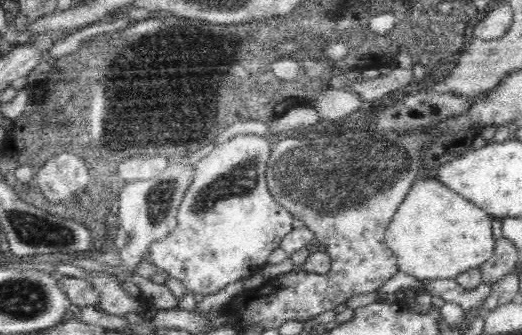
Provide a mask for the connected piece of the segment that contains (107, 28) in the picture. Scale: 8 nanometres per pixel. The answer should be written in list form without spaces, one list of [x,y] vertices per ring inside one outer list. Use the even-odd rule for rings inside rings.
[[[118,19],[93,23],[92,25],[76,30],[76,32],[70,34],[63,40],[58,40],[48,52],[54,60],[59,60],[60,57],[77,51],[77,48],[83,42],[87,42],[96,34],[121,30],[127,28],[132,22],[134,20],[129,19],[129,22],[125,22],[124,19]]]

